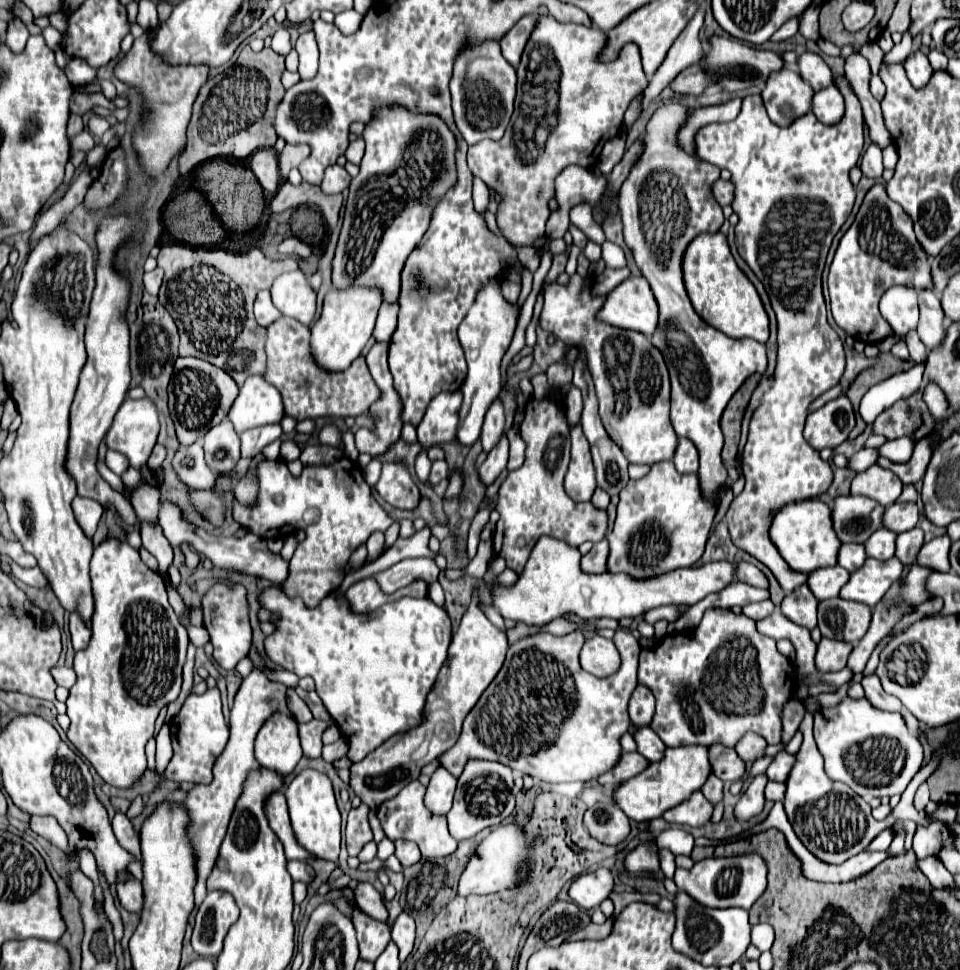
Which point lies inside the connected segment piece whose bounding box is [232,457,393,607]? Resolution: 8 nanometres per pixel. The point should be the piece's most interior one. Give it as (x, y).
(332, 503)

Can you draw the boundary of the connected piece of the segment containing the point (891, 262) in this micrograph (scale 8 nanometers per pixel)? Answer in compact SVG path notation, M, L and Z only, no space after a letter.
M881 183L869 189L853 225L841 237L829 269L827 285L835 323L847 335L857 337L863 343L877 343L893 333L877 307L883 291L893 285L913 289L931 287L931 263L927 253L923 253L915 241L911 219L887 197Z

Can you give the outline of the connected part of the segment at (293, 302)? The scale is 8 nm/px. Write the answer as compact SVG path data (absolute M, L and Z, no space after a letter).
M297 269L279 275L271 285L271 301L281 315L311 325L315 317L315 291L309 287L307 277Z

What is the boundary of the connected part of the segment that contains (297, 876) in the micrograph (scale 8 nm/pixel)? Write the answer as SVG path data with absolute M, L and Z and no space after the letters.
M289 861L287 863L287 871L293 877L293 881L303 881L309 883L313 879L313 869L309 863L305 861Z

